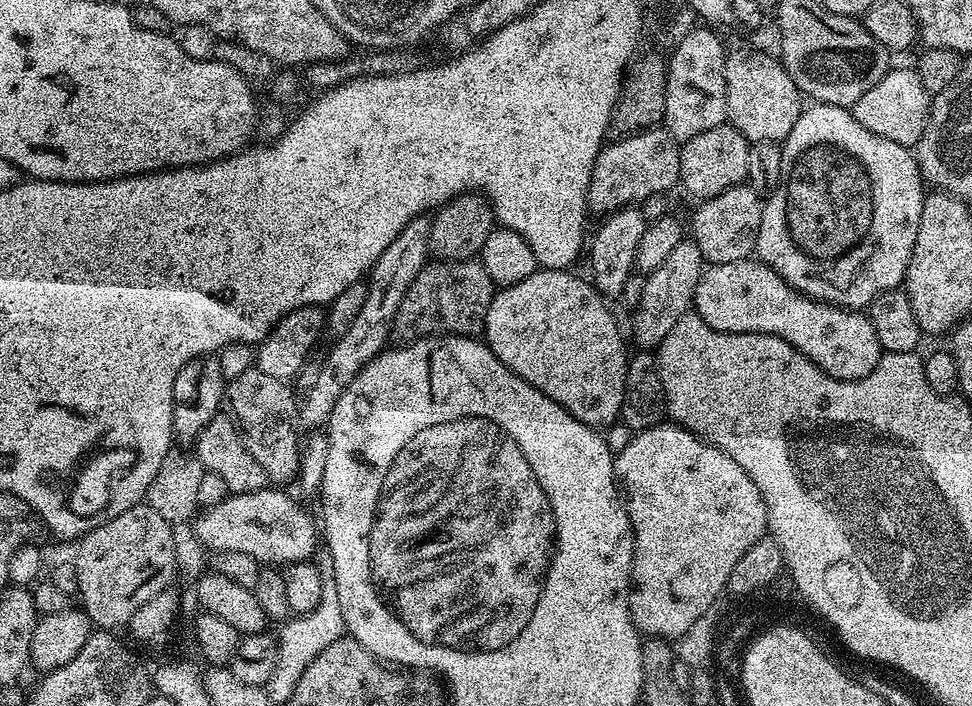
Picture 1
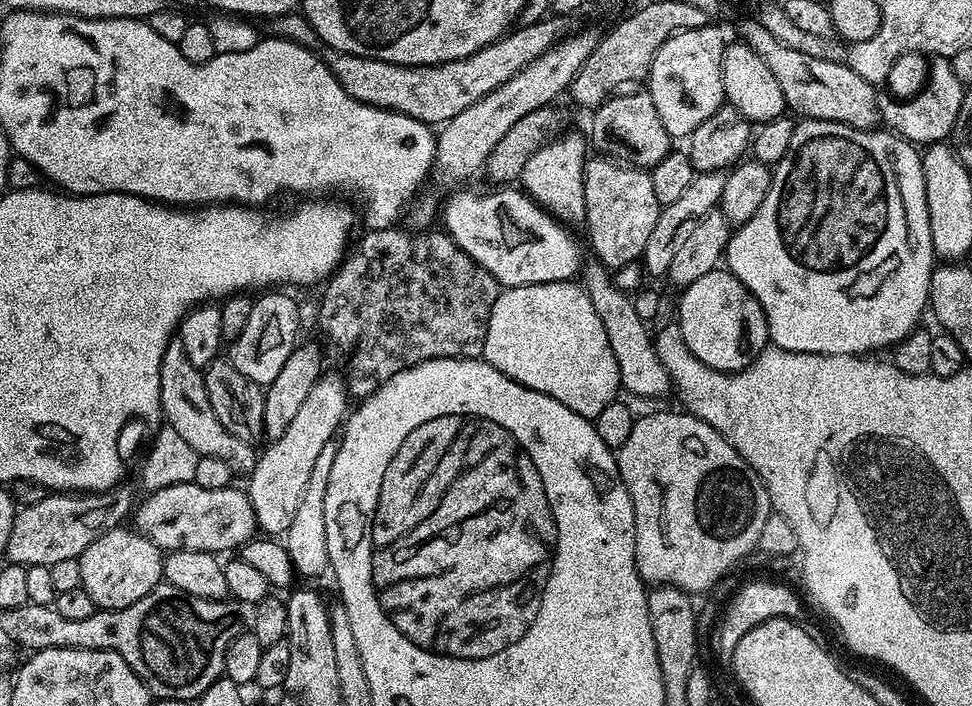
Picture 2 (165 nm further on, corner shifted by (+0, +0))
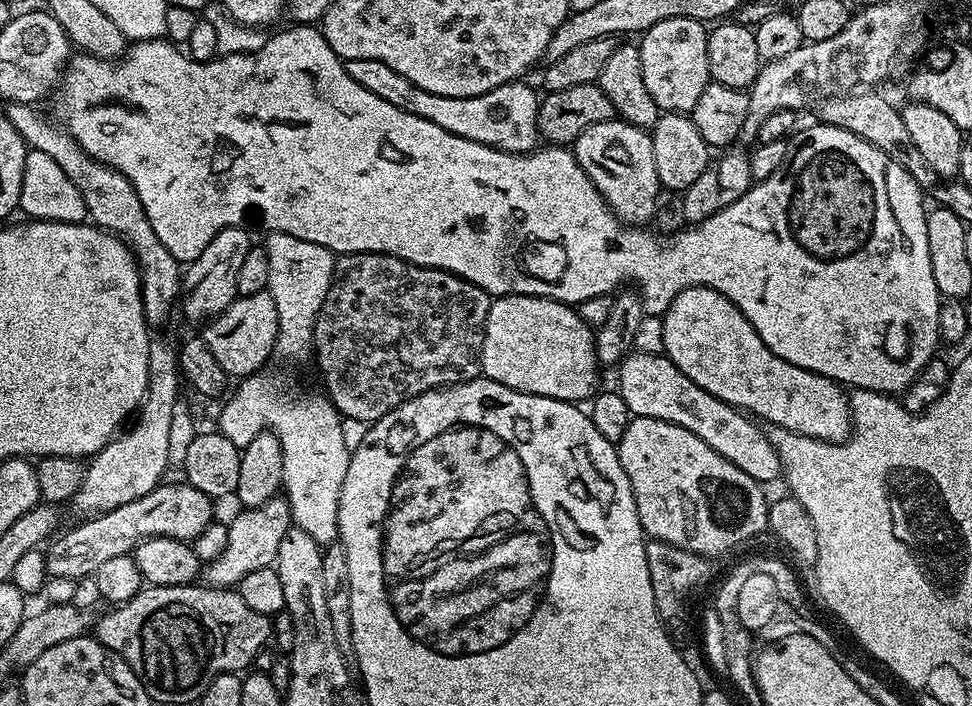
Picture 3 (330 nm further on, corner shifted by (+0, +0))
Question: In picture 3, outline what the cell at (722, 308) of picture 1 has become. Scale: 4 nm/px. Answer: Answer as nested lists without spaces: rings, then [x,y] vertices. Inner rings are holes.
[[[706,286],[683,288],[674,298],[674,302],[670,302],[670,306],[662,313],[660,344],[663,355],[672,360],[674,366],[678,366],[678,370],[682,370],[686,378],[690,378],[690,382],[702,386],[706,394],[714,394],[714,398],[726,402],[732,408],[751,414],[757,421],[765,420],[768,426],[785,428],[810,438],[828,440],[831,444],[841,444],[852,432],[852,410],[847,395],[784,396],[784,360],[764,345],[758,330],[750,326],[742,310],[738,310],[738,306],[730,302],[730,298],[718,294],[718,290]]]

